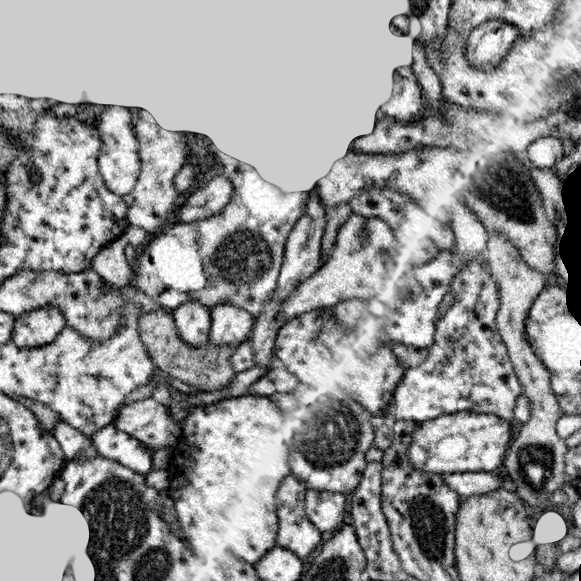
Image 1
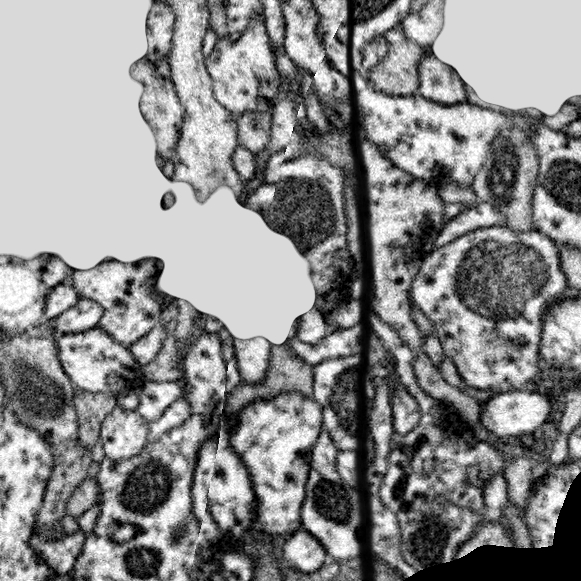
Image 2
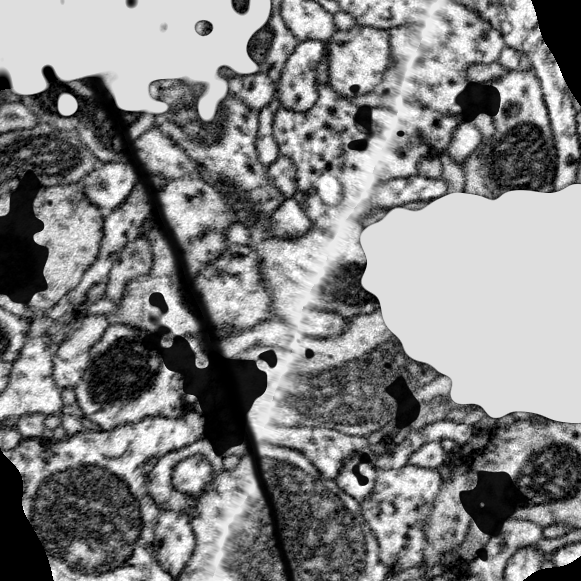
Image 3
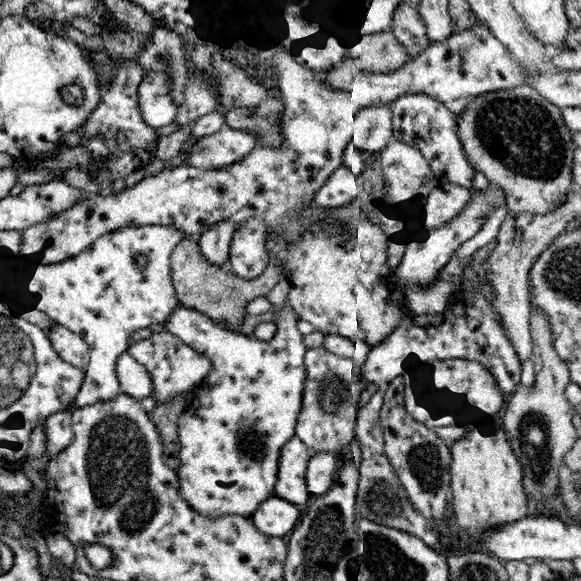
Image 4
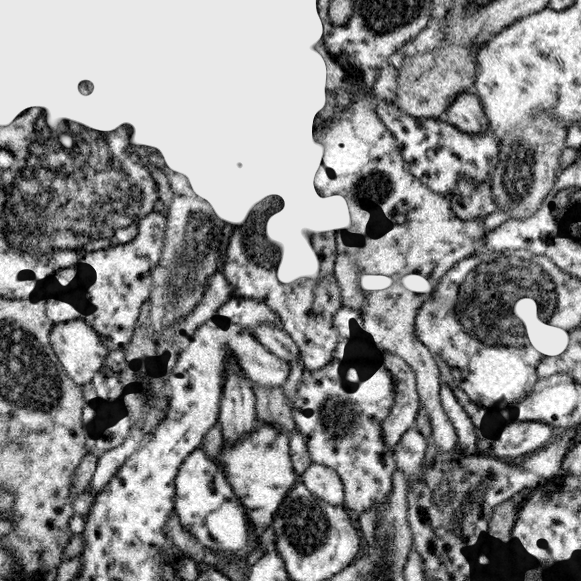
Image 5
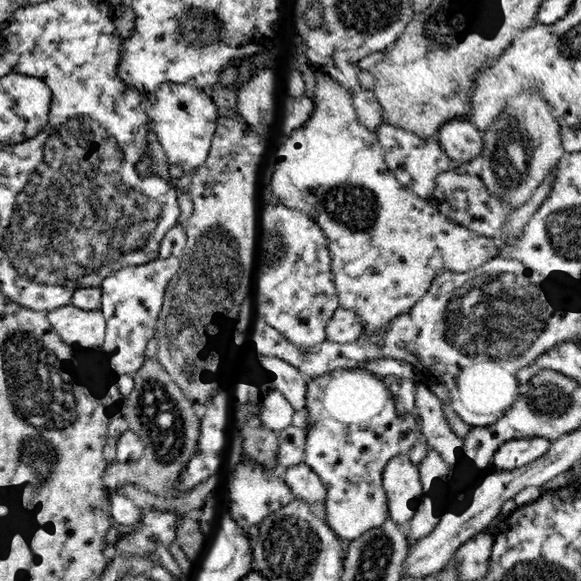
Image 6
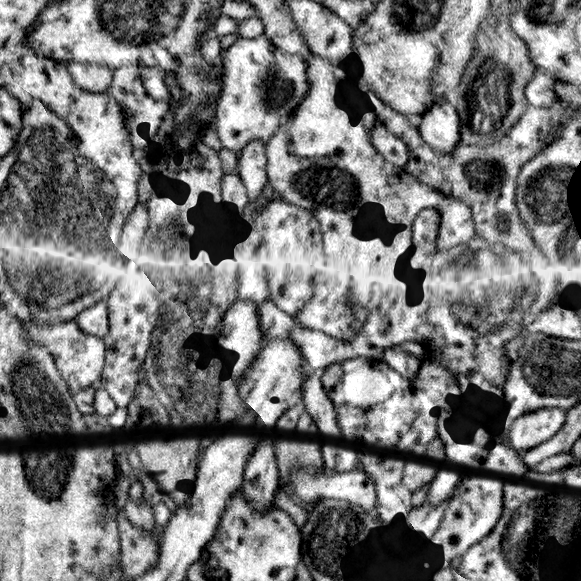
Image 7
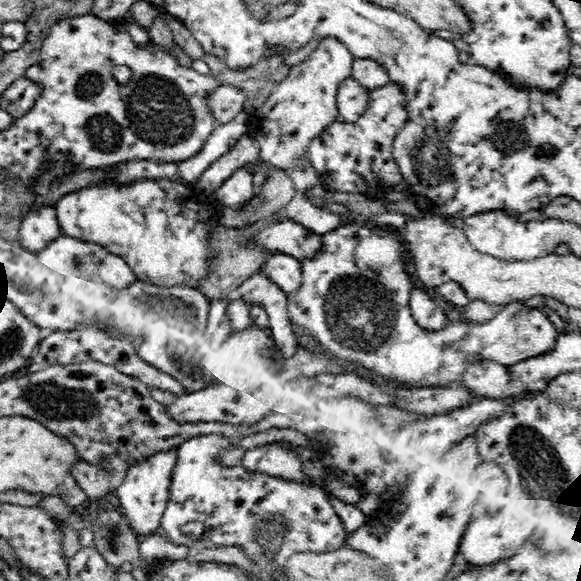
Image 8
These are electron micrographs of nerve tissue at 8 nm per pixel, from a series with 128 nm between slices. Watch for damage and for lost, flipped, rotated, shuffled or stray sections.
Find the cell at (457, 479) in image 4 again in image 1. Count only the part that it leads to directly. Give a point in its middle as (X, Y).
(495, 557)

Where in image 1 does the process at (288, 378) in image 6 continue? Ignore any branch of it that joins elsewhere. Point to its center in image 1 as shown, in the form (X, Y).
(228, 326)

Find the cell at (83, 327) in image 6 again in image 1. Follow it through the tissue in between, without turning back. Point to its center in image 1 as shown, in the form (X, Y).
(36, 329)

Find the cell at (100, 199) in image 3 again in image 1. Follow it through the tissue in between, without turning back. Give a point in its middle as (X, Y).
(400, 99)

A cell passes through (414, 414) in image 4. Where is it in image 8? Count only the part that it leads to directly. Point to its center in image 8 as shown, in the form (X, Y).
(141, 494)

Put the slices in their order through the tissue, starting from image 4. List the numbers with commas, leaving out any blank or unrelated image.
4, 1, 8, 2, 5, 6, 7, 3

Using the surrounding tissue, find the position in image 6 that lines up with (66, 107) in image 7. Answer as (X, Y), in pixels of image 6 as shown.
(114, 129)

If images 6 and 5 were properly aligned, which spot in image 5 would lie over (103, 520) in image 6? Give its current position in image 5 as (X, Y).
(85, 502)

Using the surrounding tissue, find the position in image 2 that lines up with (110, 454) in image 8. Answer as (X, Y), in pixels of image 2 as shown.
(468, 460)

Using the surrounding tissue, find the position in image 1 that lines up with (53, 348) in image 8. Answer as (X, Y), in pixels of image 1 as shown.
(380, 572)

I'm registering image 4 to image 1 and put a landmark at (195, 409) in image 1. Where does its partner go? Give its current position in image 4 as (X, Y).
(212, 346)

